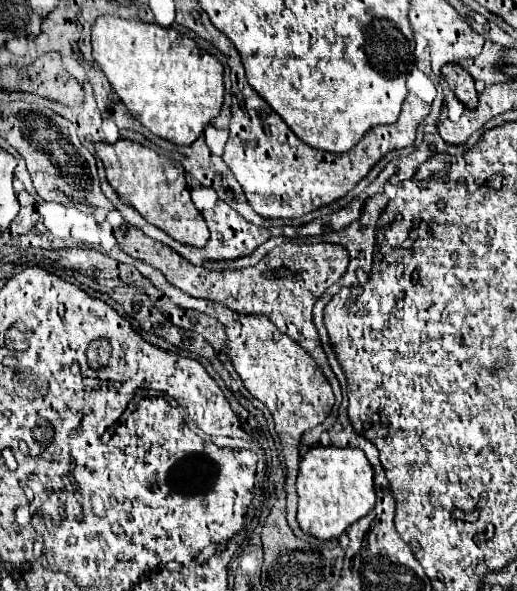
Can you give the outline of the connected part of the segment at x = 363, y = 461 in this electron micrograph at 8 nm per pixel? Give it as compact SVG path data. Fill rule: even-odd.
M333 445L311 447L299 465L297 495L297 521L303 533L323 541L339 537L375 507L377 495L373 485L373 467L361 449L339 449Z

